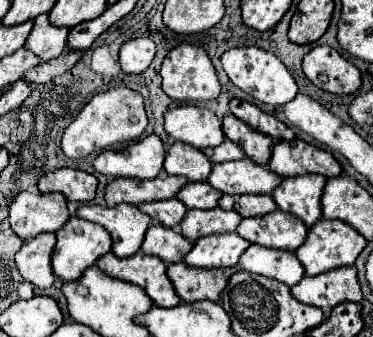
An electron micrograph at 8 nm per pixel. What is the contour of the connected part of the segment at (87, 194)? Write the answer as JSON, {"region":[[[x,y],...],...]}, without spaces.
{"region":[[[60,168],[40,178],[38,188],[40,192],[60,192],[66,200],[74,202],[90,202],[96,194],[98,180],[94,174],[74,170],[74,168]]]}

